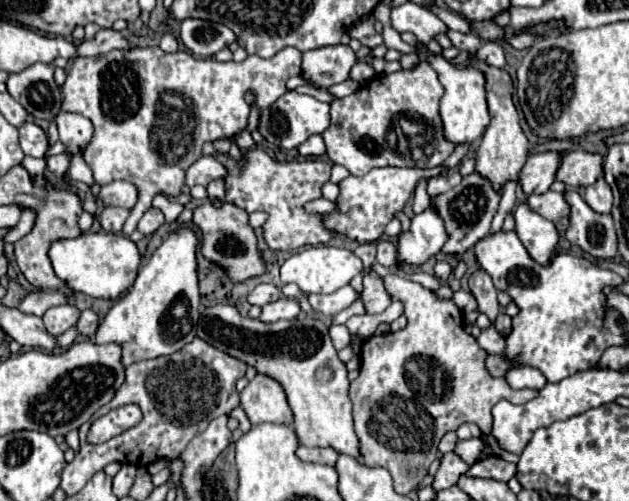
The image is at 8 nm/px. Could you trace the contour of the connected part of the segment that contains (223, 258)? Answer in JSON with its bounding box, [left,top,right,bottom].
[193,202,265,280]

